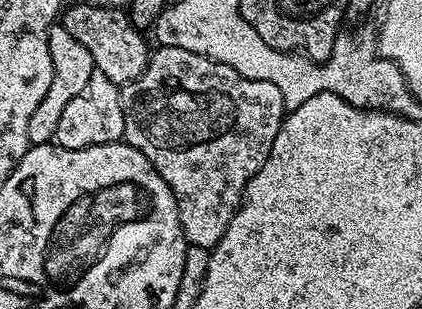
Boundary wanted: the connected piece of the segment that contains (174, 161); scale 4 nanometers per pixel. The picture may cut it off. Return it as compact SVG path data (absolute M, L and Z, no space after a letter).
M158 46L150 62L134 82L121 87L124 112L124 138L140 153L148 156L152 168L160 172L164 184L176 196L178 215L187 243L211 251L224 236L232 216L242 204L250 177L264 164L276 132L288 111L284 96L268 80L252 80L223 62L188 52L175 46Z

